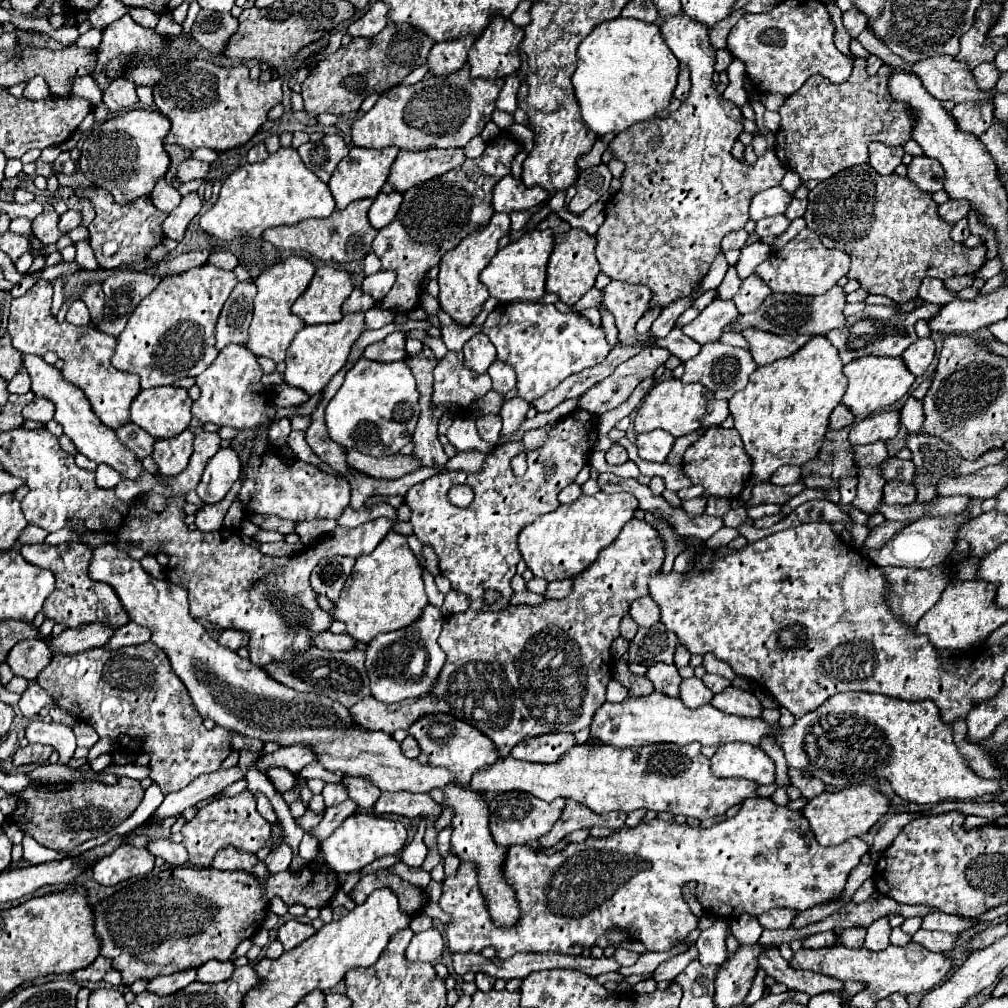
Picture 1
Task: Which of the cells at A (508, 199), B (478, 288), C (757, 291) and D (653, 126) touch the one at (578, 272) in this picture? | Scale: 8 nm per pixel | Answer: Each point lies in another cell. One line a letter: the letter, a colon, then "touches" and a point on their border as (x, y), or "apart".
A: apart
B: apart
C: apart
D: touches (595, 255)

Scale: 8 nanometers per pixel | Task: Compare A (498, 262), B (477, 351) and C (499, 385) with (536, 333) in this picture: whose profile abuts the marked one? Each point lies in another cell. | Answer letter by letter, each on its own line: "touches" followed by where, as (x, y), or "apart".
A: touches (520, 301)
B: touches (491, 343)
C: touches (511, 367)

